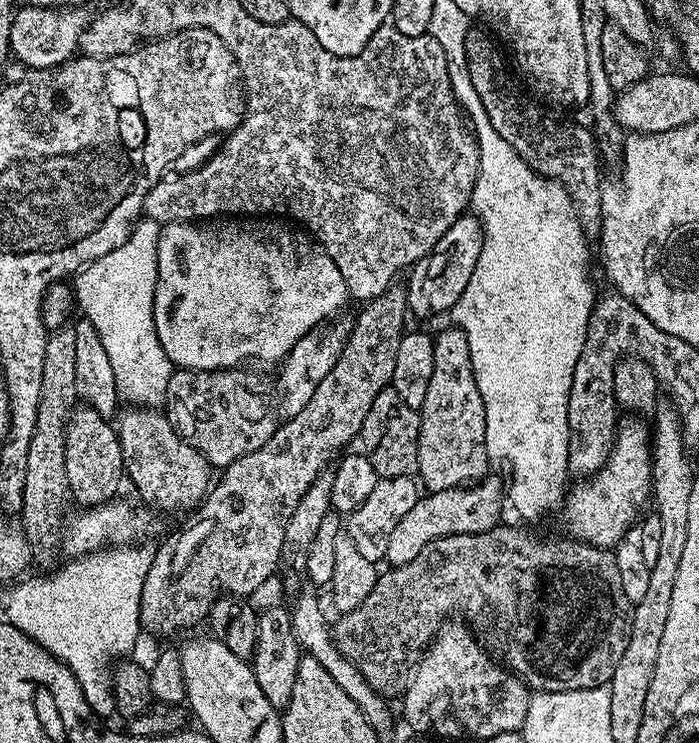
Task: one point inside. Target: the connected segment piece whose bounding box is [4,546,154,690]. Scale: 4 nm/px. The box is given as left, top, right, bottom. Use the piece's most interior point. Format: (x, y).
(87, 616)

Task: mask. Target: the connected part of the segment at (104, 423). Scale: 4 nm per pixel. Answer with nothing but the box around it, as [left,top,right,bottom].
[66,406,126,509]

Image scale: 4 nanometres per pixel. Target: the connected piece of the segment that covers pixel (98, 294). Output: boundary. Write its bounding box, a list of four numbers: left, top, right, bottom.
[74,220,174,409]

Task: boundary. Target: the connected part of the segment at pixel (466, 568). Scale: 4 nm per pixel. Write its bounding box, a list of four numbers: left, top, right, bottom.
[334,522,634,698]

